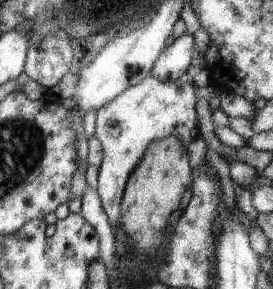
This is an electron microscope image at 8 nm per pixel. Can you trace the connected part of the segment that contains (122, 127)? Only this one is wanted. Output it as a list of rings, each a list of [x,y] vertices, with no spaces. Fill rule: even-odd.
[[[187,71],[176,81],[163,82],[154,76],[145,77],[139,84],[125,89],[119,96],[97,109],[95,135],[103,149],[103,158],[98,167],[97,192],[114,230],[121,225],[121,199],[128,187],[129,177],[145,157],[149,145],[166,136],[177,137],[183,146],[188,146],[194,139],[194,133],[190,131],[198,127],[198,119],[192,77],[194,71]],[[112,129],[118,131],[116,137],[112,137]]]

